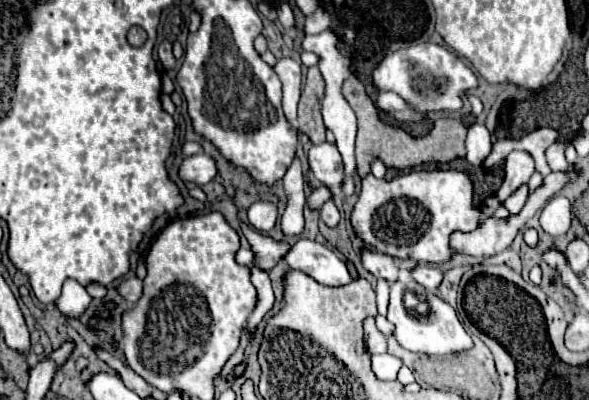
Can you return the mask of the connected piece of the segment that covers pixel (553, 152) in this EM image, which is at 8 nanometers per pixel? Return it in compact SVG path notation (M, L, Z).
M554 142L548 150L546 150L546 160L550 164L552 170L564 170L568 164L566 164L566 158L564 158L564 150L566 150L568 142Z

